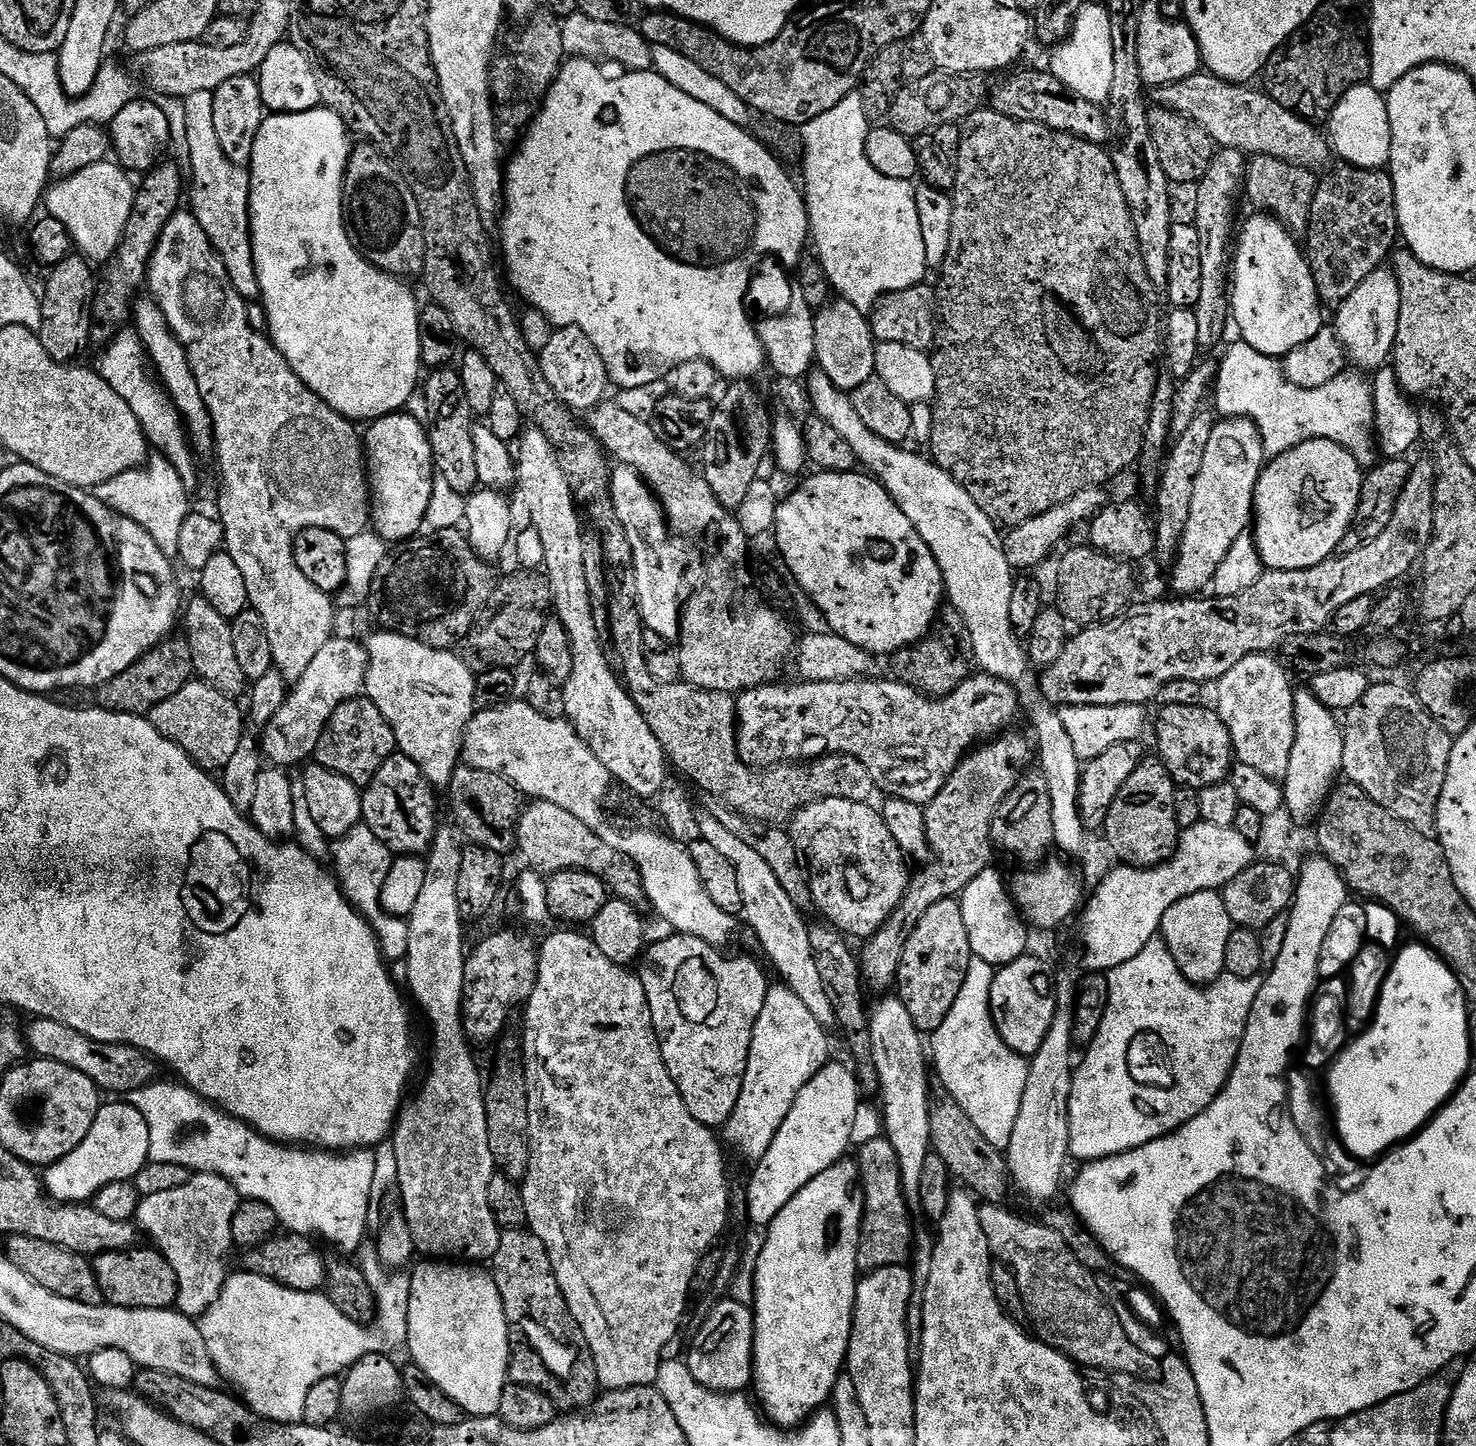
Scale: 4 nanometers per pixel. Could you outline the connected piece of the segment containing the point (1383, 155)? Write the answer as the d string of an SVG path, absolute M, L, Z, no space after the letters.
M1365 82L1355 84L1341 98L1326 121L1326 135L1337 157L1345 165L1359 169L1384 170L1388 168L1392 131L1388 117L1388 101L1377 88Z

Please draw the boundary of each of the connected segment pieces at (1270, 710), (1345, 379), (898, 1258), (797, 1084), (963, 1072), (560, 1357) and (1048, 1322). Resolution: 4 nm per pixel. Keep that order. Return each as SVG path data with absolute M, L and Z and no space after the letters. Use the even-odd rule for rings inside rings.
M1261 654L1242 658L1242 662L1238 662L1238 666L1234 666L1234 670L1226 673L1215 685L1214 708L1220 713L1222 722L1226 722L1226 730L1230 730L1235 759L1246 766L1254 766L1254 770L1266 774L1266 778L1280 782L1290 770L1290 750L1294 750L1296 692L1294 687L1292 688L1291 678L1288 677L1289 669L1287 667L1284 669L1274 657L1272 654Z
M1235 342L1228 348L1224 361L1219 361L1218 371L1214 383L1214 398L1216 394L1215 411L1221 417L1247 416L1255 422L1264 443L1265 457L1281 456L1287 448L1298 446L1307 440L1329 440L1338 442L1354 454L1361 468L1367 470L1377 463L1378 441L1375 422L1375 394L1373 381L1367 375L1356 370L1348 370L1338 378L1326 382L1326 386L1317 388L1299 388L1286 378L1283 363L1275 356L1267 356L1254 346L1243 342Z
M877 1134L873 1140L868 1140L860 1148L860 1153L854 1156L860 1166L860 1186L864 1189L864 1217L860 1223L860 1245L858 1246L857 1269L861 1273L873 1272L882 1266L895 1264L907 1265L912 1255L914 1243L914 1227L908 1200L904 1197L902 1174L898 1170L898 1154L894 1154L894 1146L890 1146L888 1137Z
M780 982L769 987L766 994L766 1003L762 1005L762 1014L758 1014L758 1022L754 1022L754 1034L750 1042L750 1058L746 1066L746 1074L742 1082L742 1090L738 1094L738 1106L734 1106L734 1114L726 1125L726 1133L728 1132L728 1140L745 1156L749 1162L761 1160L766 1154L766 1150L770 1150L770 1142L774 1142L774 1134L778 1134L778 1130L782 1126L782 1122L786 1122L786 1114L790 1114L790 1106L794 1106L794 1098L802 1090L802 1086L806 1086L806 1082L810 1082L810 1078L814 1078L821 1072L824 1065L829 1063L828 1056L828 1032L829 1029L825 1025L818 1022L818 1018L814 1018L814 1014L810 1014L810 1010L806 1010L806 1006L802 1002L802 998L798 998L798 994L794 994L788 989L787 984Z
M973 955L970 970L966 970L966 982L958 994L958 1002L946 1014L946 1022L931 1033L930 1060L934 1072L940 1075L939 1083L966 1110L970 1122L978 1126L982 1138L990 1146L1004 1150L1008 1146L1008 1135L1014 1130L1018 1118L1018 1106L1022 1098L1022 1057L1002 1042L992 1021L990 986L997 969L982 958ZM1021 1064L1021 1068L1020 1068Z
M509 1228L501 1231L498 1250L492 1255L490 1271L502 1294L508 1319L511 1383L529 1384L556 1403L560 1410L584 1410L598 1395L596 1367L590 1346L558 1286L550 1266L550 1254L530 1230Z
M985 1203L980 1210L980 1221L993 1257L1007 1264L1018 1278L1024 1311L1027 1319L1032 1319L1031 1331L1043 1344L1069 1356L1073 1364L1084 1370L1101 1368L1106 1374L1158 1381L1161 1361L1144 1354L1126 1338L1115 1308L1100 1289L1100 1280L1074 1258L1069 1241L1042 1222L1023 1220L1008 1206Z

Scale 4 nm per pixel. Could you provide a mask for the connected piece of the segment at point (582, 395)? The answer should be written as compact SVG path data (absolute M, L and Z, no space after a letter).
M578 326L556 328L550 342L538 355L542 374L546 374L546 382L550 382L553 394L565 408L571 408L576 414L584 414L605 399L604 391L610 388L610 381L602 362L602 354L594 350L594 342L590 342L590 338L586 338Z

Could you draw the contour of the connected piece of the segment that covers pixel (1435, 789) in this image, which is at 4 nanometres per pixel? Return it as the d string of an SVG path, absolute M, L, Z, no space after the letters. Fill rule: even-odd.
M1373 683L1362 694L1353 708L1349 708L1342 720L1344 734L1344 770L1343 775L1351 783L1357 784L1369 800L1382 806L1410 827L1428 834L1436 827L1436 811L1446 782L1446 770L1450 766L1453 736L1422 706L1411 687L1403 688L1400 684Z

